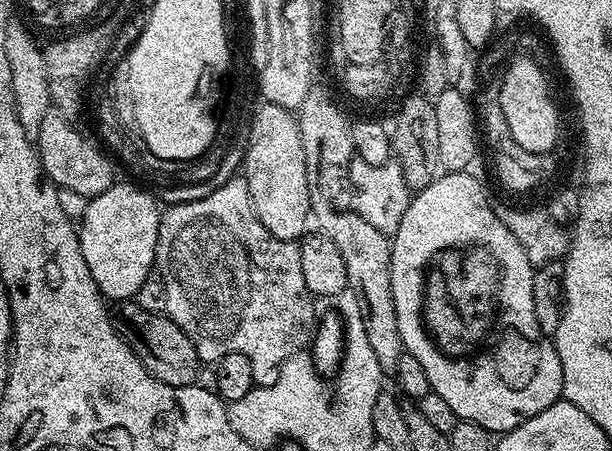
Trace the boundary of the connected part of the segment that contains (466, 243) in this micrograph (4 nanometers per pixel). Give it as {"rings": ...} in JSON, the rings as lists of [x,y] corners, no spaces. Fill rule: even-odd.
{"rings":[[[444,173],[433,183],[415,192],[408,200],[408,208],[398,225],[396,234],[391,236],[392,244],[392,292],[394,293],[394,309],[398,313],[398,329],[402,333],[404,349],[410,352],[426,369],[426,377],[430,377],[432,390],[454,409],[457,420],[466,423],[477,423],[488,428],[489,432],[500,433],[509,427],[516,427],[524,420],[542,413],[550,405],[561,398],[564,390],[564,374],[562,361],[556,352],[556,344],[538,329],[538,317],[534,317],[534,293],[532,292],[532,262],[522,253],[522,245],[502,225],[496,216],[493,204],[488,204],[488,195],[484,187],[472,176],[472,173]]]}

